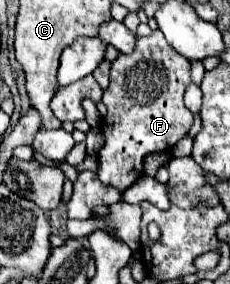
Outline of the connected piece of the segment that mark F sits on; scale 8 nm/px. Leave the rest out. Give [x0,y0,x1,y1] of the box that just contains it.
[98,31,194,191]

